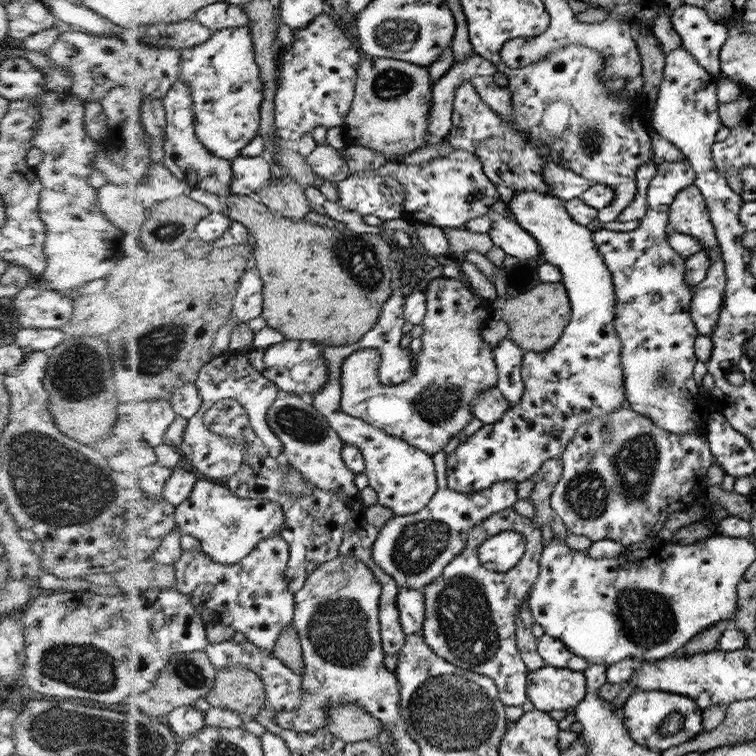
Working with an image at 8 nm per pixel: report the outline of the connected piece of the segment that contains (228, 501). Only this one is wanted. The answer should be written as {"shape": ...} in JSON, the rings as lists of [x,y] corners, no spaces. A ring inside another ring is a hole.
{"shape":[[[201,478],[192,496],[177,507],[176,519],[182,533],[193,534],[205,554],[220,563],[239,564],[252,555],[264,539],[282,535],[288,518],[278,502],[244,499],[222,485],[216,480]]]}

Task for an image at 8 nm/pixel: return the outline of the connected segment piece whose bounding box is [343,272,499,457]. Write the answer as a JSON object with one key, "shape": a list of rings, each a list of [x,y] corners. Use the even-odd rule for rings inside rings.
{"shape":[[[438,272],[425,280],[422,291],[426,297],[427,309],[420,322],[424,329],[420,337],[423,347],[421,352],[417,353],[419,360],[416,372],[403,383],[394,386],[382,384],[378,378],[380,351],[374,348],[360,348],[343,366],[343,408],[352,413],[352,416],[370,421],[392,436],[400,437],[434,457],[474,418],[474,402],[477,396],[486,389],[497,387],[499,382],[494,348],[480,336],[482,328],[495,317],[496,302],[472,294],[462,282],[441,276]]]}

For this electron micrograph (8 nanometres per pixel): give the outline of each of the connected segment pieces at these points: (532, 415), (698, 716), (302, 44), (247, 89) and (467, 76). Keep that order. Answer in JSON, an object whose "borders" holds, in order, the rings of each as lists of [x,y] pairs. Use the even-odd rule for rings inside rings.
{"borders":[[[[531,190],[515,192],[512,199],[507,202],[507,207],[509,208],[511,218],[518,223],[518,226],[524,228],[526,232],[529,232],[536,239],[541,254],[544,256],[544,260],[546,260],[545,262],[556,265],[561,270],[563,275],[562,284],[564,284],[564,288],[567,288],[567,291],[571,296],[572,318],[567,324],[566,330],[563,331],[561,338],[558,342],[554,343],[552,348],[542,352],[526,351],[523,353],[522,379],[524,392],[521,401],[518,402],[518,404],[515,404],[515,407],[510,408],[510,410],[504,414],[500,422],[491,425],[483,425],[480,430],[477,430],[472,436],[467,437],[466,441],[460,443],[460,446],[458,446],[454,452],[447,455],[446,468],[448,486],[450,486],[451,489],[454,489],[455,492],[460,493],[485,491],[486,489],[491,488],[494,484],[504,481],[516,481],[519,483],[531,479],[533,475],[536,475],[540,471],[541,466],[543,466],[547,460],[558,458],[565,450],[567,450],[569,442],[575,438],[577,430],[579,430],[583,424],[587,424],[587,422],[593,420],[593,418],[603,418],[603,416],[611,414],[611,412],[614,412],[617,408],[628,406],[627,392],[625,391],[624,382],[625,376],[623,368],[621,367],[621,352],[623,352],[623,344],[621,343],[621,338],[613,324],[616,319],[617,294],[614,286],[612,286],[613,276],[605,263],[605,258],[600,254],[595,244],[595,240],[593,239],[593,227],[577,222],[571,216],[571,213],[567,211],[564,200],[560,197],[549,195],[548,193]]],[[[636,690],[622,705],[620,714],[632,738],[638,744],[653,750],[666,750],[672,746],[679,746],[679,744],[694,739],[695,736],[704,731],[703,710],[697,705],[696,700],[684,696],[682,693],[664,692],[662,690]],[[671,712],[679,712],[685,716],[683,727],[676,734],[661,736],[659,728]]],[[[330,10],[314,20],[309,28],[295,30],[292,47],[284,47],[281,50],[283,52],[281,56],[284,59],[284,76],[279,84],[275,101],[277,104],[277,132],[282,139],[301,141],[302,137],[312,135],[318,126],[330,129],[347,124],[347,118],[351,114],[353,104],[355,104],[359,72],[363,66],[364,58],[362,56],[364,54],[358,52],[358,48],[346,36],[343,29],[340,20]]],[[[246,26],[232,27],[217,31],[206,44],[182,51],[182,77],[178,81],[188,81],[193,88],[198,137],[210,152],[234,161],[262,132],[265,84],[256,62],[254,34]]],[[[474,53],[470,58],[451,66],[446,74],[436,81],[434,103],[427,114],[428,134],[426,134],[426,141],[428,141],[428,145],[442,143],[451,133],[451,128],[454,126],[454,104],[457,88],[463,82],[470,81],[471,78],[477,76],[492,77],[496,75],[497,71],[491,61]]]]}

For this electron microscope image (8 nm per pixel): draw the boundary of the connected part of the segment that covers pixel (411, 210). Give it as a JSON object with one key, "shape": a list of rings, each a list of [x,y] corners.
{"shape":[[[454,150],[449,156],[414,165],[387,162],[377,172],[383,177],[392,175],[403,184],[407,196],[401,218],[420,226],[464,229],[472,219],[493,213],[492,204],[500,199],[495,184],[486,175],[483,161],[473,152]]]}

